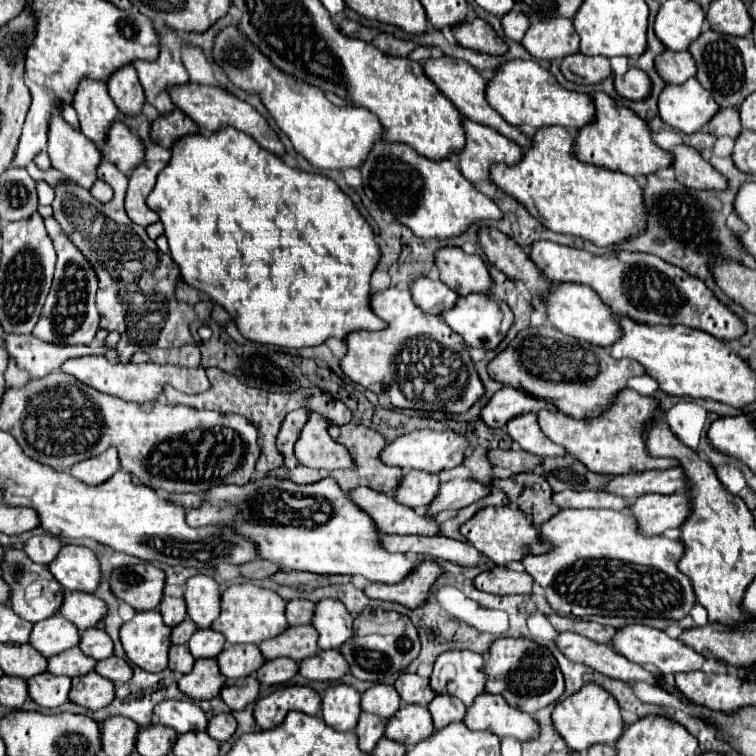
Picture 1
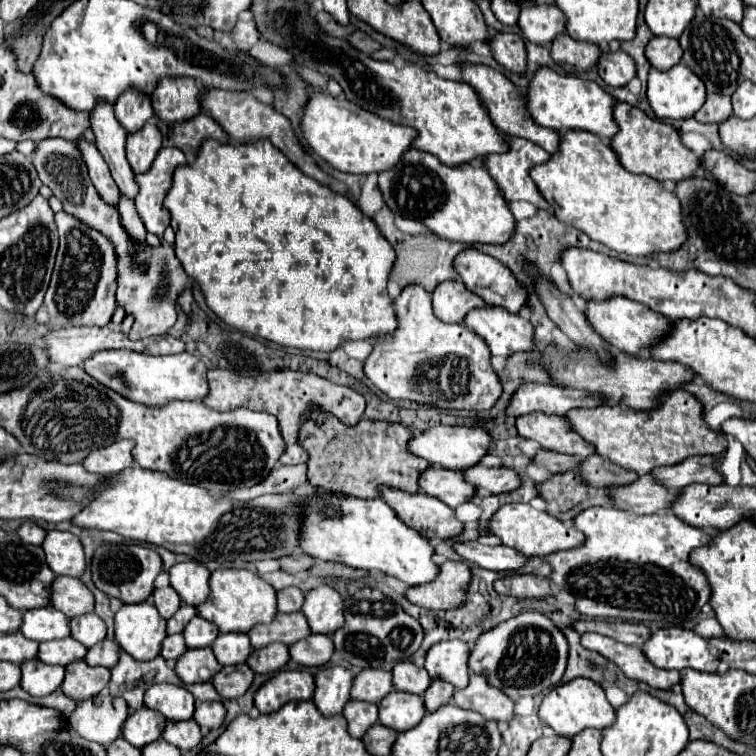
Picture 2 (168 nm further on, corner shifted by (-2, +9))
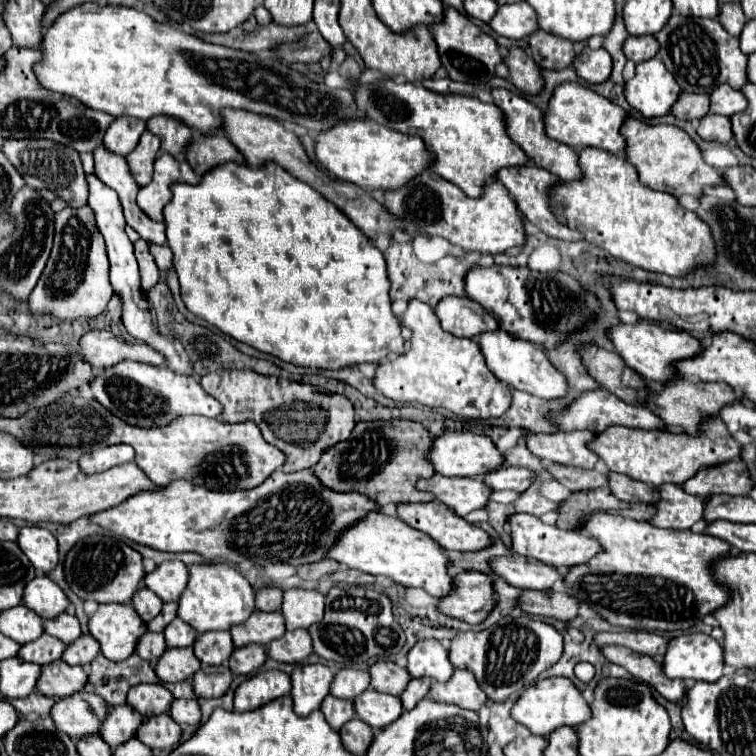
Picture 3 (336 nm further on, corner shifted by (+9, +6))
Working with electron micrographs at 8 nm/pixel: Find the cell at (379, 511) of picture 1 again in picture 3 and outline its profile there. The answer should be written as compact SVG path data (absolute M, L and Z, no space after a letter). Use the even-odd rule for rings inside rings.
M439 501L397 505L397 517L401 521L405 521L409 527L415 527L415 529L427 533L429 537L433 537L433 541L437 541L447 551L479 551L491 543L489 535L483 529L469 525L463 517L457 517L451 509L447 509L447 505L443 505Z

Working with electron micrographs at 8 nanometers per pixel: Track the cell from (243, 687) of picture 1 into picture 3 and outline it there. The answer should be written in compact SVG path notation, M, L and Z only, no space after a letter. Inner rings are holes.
M203 665L193 677L193 689L197 697L213 699L225 695L231 681L233 681L233 673L227 665L219 665L219 667Z

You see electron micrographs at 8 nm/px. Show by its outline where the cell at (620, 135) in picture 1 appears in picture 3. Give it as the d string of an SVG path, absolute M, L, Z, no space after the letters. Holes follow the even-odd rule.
M627 117L621 125L621 135L627 141L627 161L637 169L639 181L651 189L665 191L673 197L683 193L699 197L705 185L725 183L721 173L701 159L695 141L675 125L647 125L635 117Z

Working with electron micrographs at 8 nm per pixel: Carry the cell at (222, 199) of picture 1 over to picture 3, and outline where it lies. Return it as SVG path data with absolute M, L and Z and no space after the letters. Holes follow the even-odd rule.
M223 163L207 171L197 185L189 183L177 183L173 185L173 197L169 205L163 209L165 215L165 233L167 233L167 245L173 251L173 267L181 283L181 299L187 305L187 309L201 317L203 321L215 325L223 333L231 335L237 341L243 341L263 353L275 355L283 361L313 367L313 369L341 369L349 365L357 365L363 361L379 363L389 353L403 353L403 337L399 319L391 311L391 299L389 299L389 279L385 271L385 259L379 249L375 249L369 239L357 229L341 209L337 209L333 203L329 203L321 193L311 189L307 183L301 183L299 179L291 177L285 169L279 165L261 165L261 167L249 167L245 163Z

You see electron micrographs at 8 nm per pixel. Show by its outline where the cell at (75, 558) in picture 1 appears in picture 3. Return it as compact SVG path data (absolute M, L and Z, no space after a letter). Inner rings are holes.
M23 527L17 539L21 551L29 557L35 569L45 575L51 573L59 563L59 545L57 539L41 527Z

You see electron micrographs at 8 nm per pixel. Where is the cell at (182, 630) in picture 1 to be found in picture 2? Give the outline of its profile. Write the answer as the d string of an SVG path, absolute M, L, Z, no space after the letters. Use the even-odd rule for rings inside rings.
M182 604L180 610L168 620L168 634L178 634L184 630L184 626L194 618L196 610L194 606L188 606L188 604Z

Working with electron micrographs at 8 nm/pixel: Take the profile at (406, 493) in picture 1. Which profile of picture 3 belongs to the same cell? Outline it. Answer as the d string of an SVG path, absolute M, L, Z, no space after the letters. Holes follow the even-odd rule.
M435 473L431 479L421 479L417 487L433 493L441 503L453 509L453 513L459 513L459 517L465 517L473 509L483 509L491 491L481 477L443 477L439 473Z

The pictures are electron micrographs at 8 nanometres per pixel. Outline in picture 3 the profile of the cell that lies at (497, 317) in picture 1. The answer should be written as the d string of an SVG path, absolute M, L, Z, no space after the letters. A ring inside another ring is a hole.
M497 329L497 333L483 333L477 339L477 343L479 343L479 349L481 349L491 373L497 375L499 379L507 381L515 389L537 395L541 399L555 399L555 397L563 397L567 393L565 377L549 363L545 351L539 345L535 345L531 341L521 341L517 337L509 337L509 333L505 333L503 329Z

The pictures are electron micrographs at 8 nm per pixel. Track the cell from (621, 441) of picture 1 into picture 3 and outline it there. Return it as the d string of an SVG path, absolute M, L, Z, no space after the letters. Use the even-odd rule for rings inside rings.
M717 417L703 419L699 433L671 433L667 429L629 429L621 425L613 425L613 429L605 429L605 433L597 433L593 441L589 441L589 449L593 449L605 465L615 473L625 473L637 481L643 481L651 487L661 483L681 485L689 477L695 475L699 467L709 467L717 463L731 461L739 455L741 445L733 441L725 423Z

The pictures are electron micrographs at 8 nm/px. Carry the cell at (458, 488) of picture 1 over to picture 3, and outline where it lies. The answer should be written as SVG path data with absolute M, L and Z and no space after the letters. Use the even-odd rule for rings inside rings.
M501 467L493 473L487 473L483 479L491 489L513 489L517 493L525 491L533 481L533 471L519 467Z

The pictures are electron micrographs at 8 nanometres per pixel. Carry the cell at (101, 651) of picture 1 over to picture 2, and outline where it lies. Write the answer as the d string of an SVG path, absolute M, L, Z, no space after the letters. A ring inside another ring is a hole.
M94 612L82 614L70 620L70 636L90 648L106 638L106 626Z

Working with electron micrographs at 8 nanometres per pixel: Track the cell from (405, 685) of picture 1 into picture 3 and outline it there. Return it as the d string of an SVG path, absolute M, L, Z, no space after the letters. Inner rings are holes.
M377 661L371 669L371 685L389 695L401 695L405 691L405 685L409 685L411 677L407 669L391 663L391 661Z

